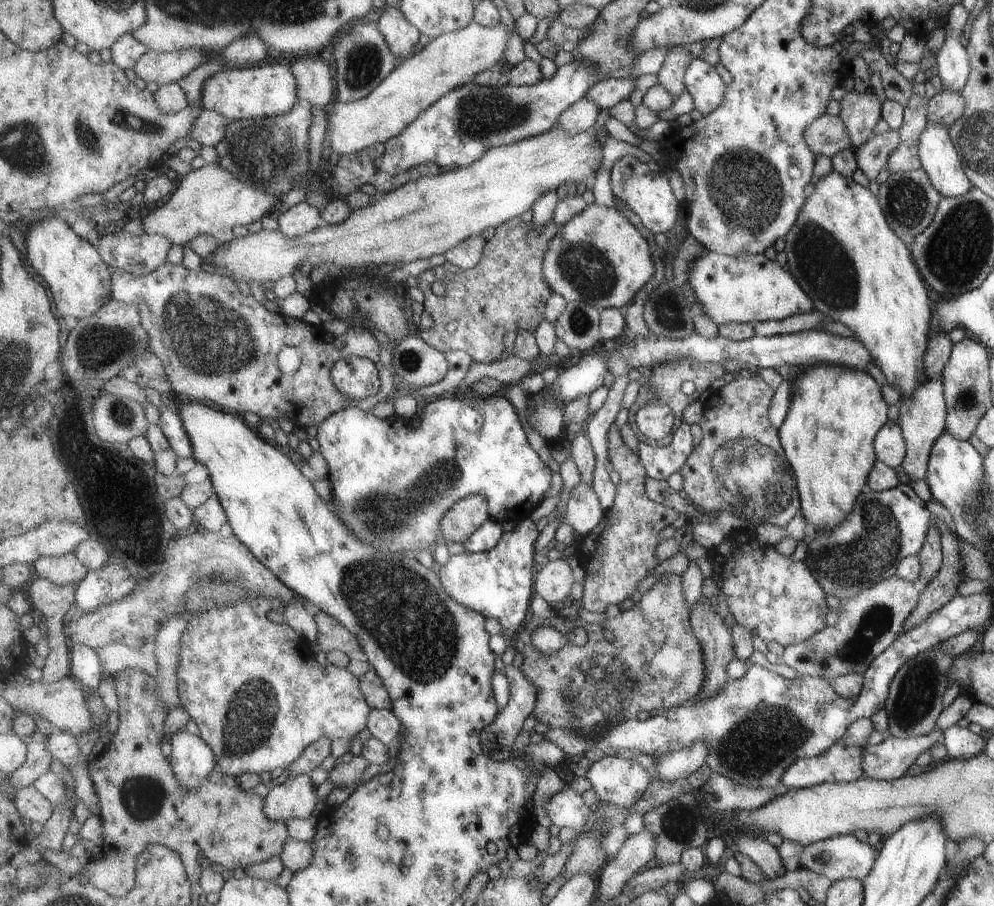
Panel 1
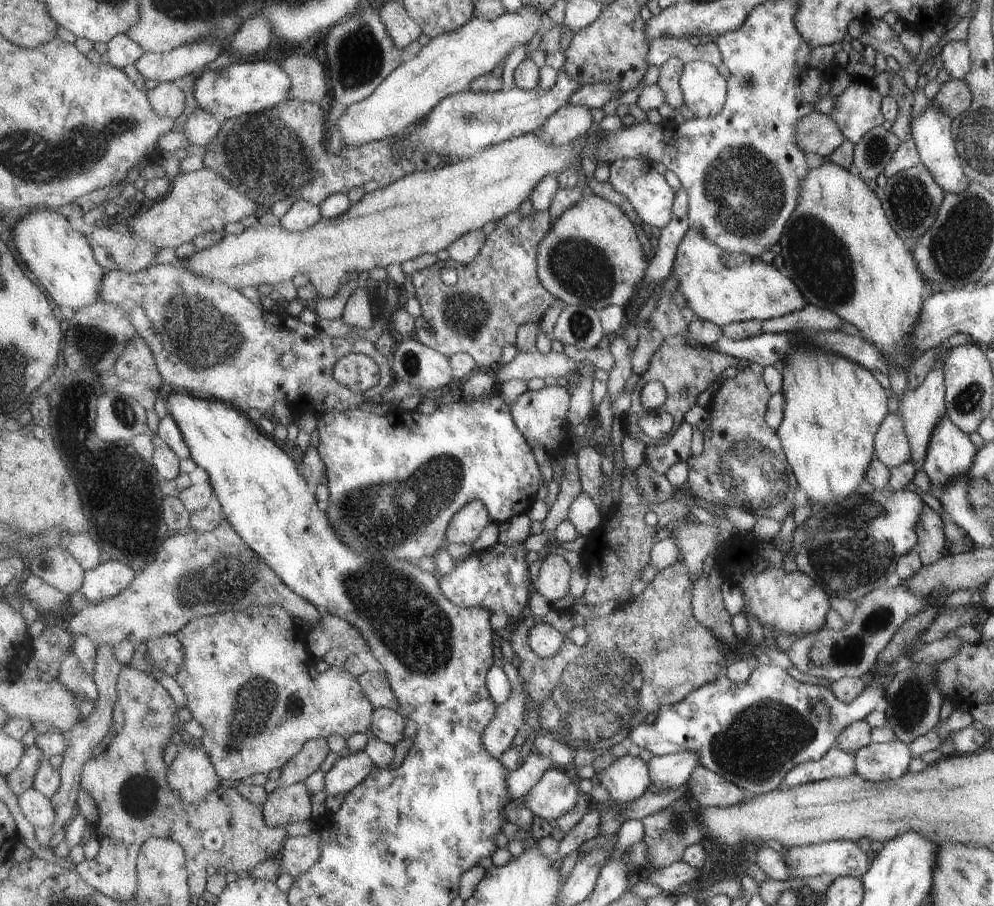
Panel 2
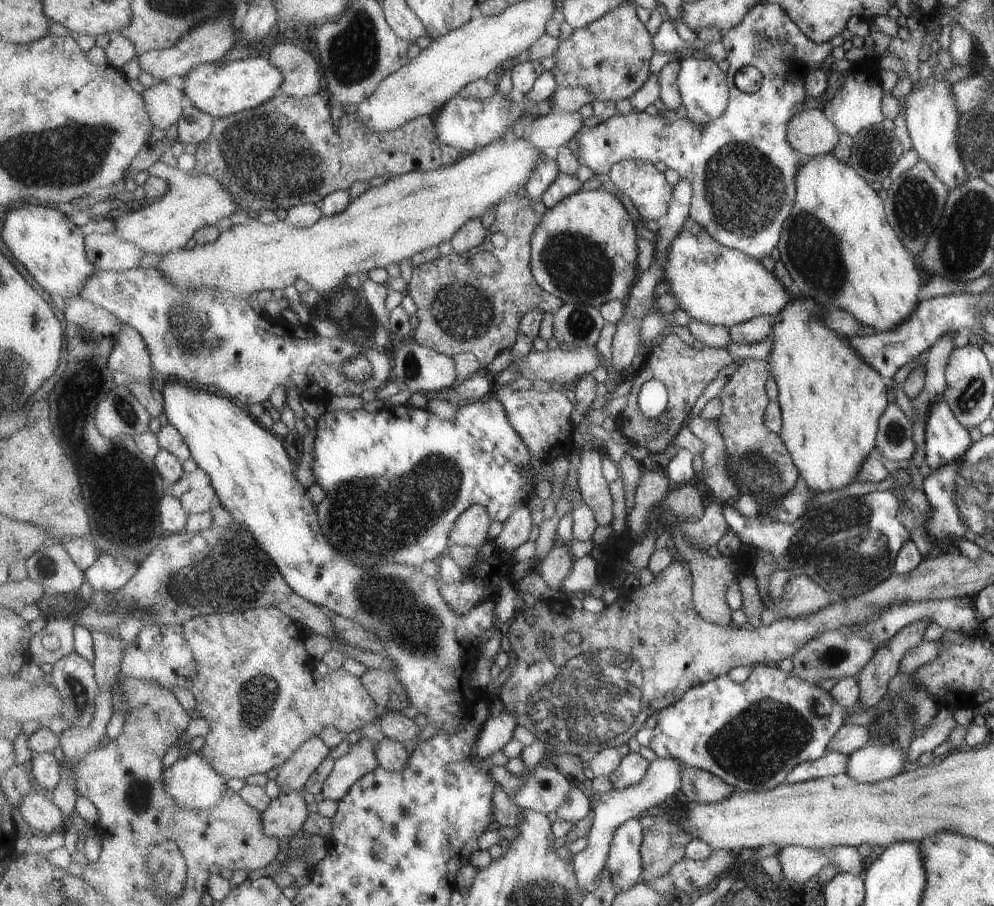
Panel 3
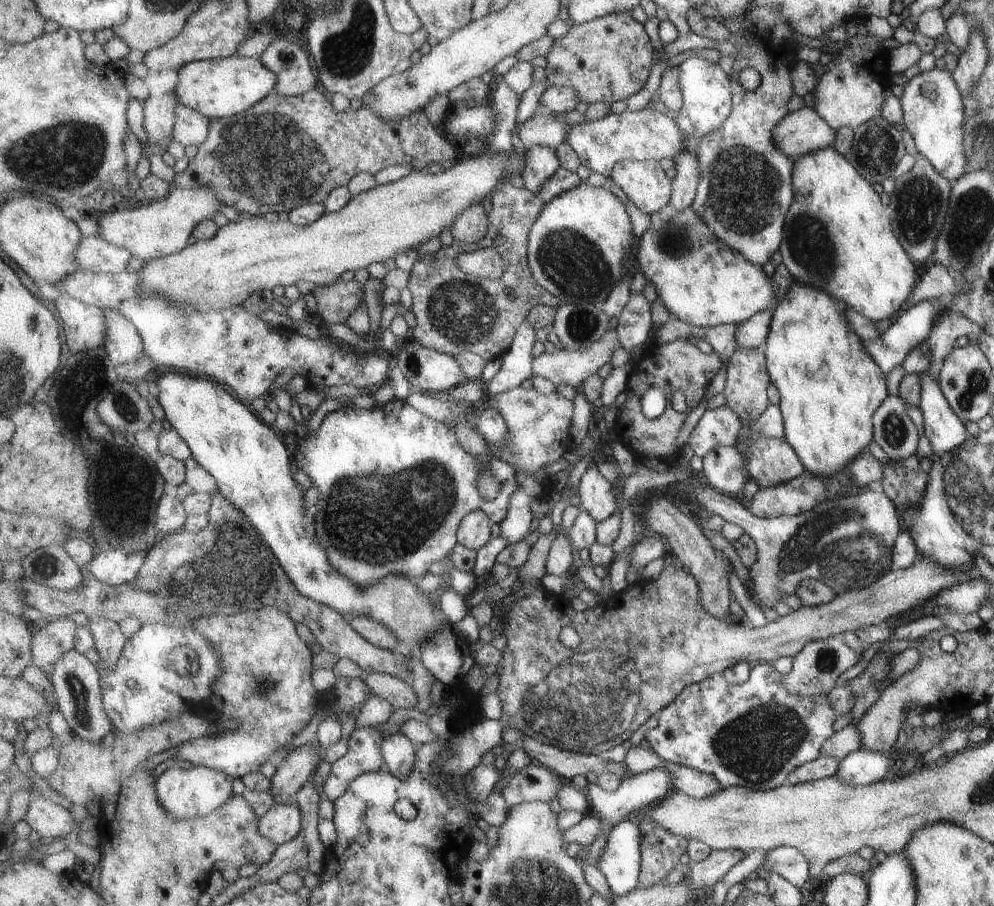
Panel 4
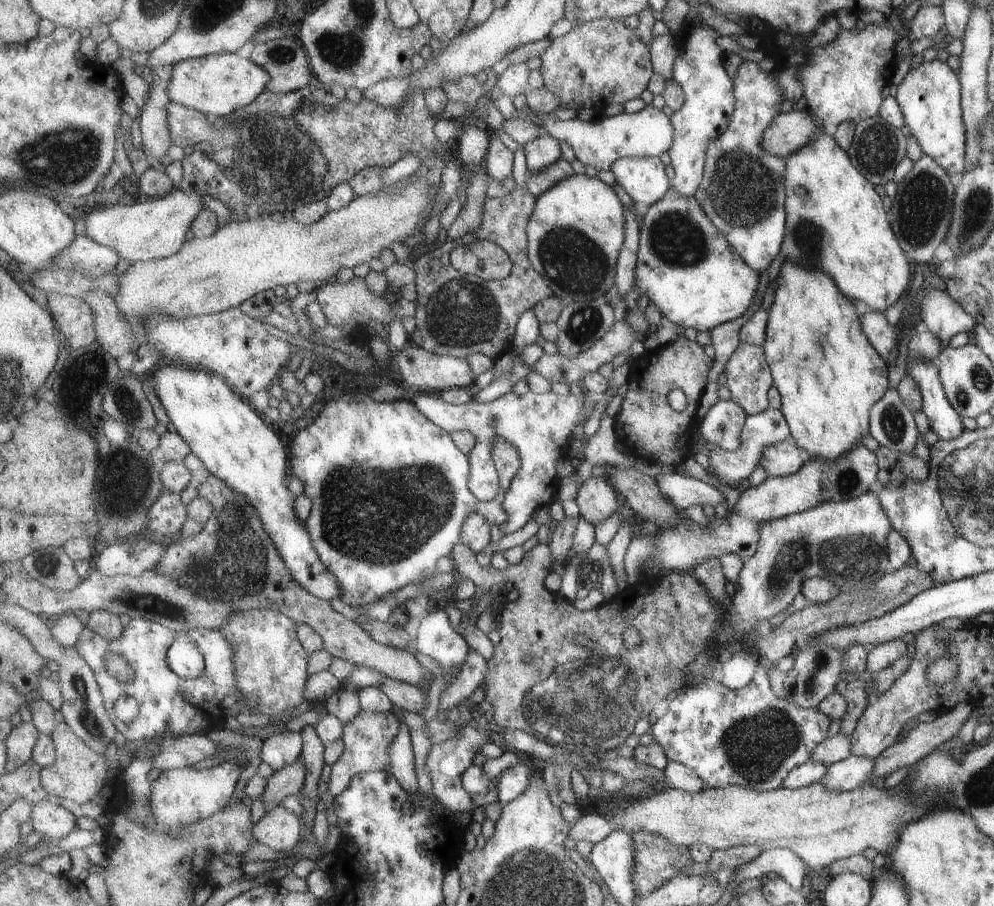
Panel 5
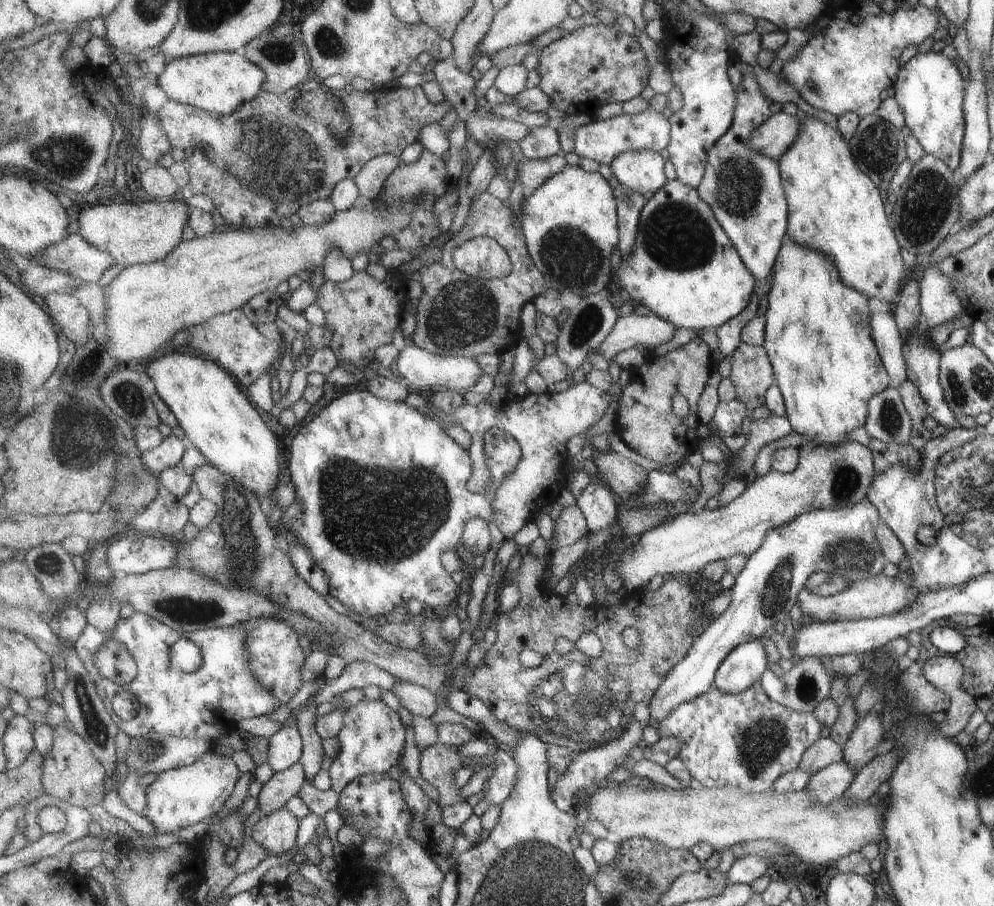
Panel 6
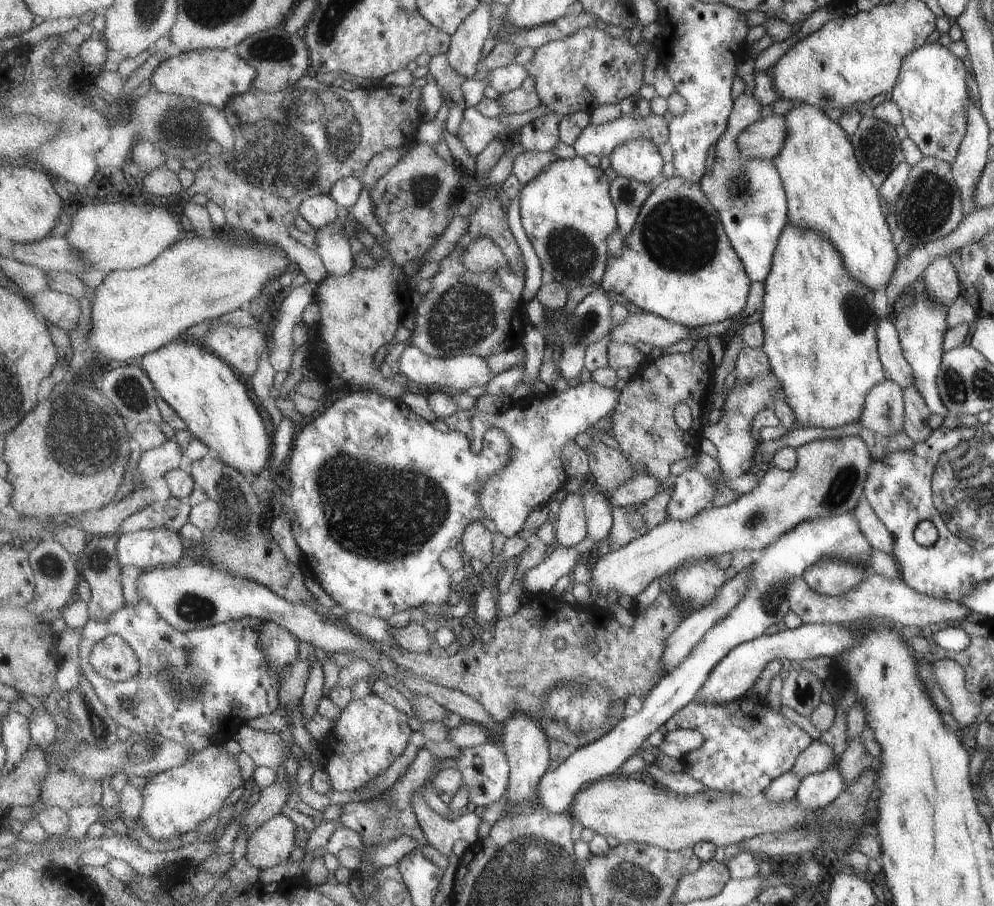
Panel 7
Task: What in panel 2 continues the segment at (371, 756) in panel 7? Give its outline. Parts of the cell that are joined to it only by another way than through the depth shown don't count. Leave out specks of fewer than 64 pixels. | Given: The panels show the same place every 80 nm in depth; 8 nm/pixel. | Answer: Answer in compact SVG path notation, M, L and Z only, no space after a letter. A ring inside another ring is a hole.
M365 749L340 758L325 777L325 792L329 795L351 793L375 768L375 762Z

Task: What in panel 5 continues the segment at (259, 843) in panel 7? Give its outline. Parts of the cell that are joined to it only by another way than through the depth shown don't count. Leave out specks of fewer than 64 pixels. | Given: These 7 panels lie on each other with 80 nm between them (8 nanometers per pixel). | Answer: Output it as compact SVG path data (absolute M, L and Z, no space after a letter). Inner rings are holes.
M278 805L268 810L267 815L255 825L254 834L259 843L274 851L292 850L299 842L302 816L289 812Z

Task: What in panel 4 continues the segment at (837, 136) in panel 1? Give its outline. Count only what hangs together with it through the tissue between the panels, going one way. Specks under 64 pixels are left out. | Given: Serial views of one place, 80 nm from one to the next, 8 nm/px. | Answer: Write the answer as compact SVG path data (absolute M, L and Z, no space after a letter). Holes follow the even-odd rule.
M808 104L788 112L774 129L776 144L788 156L805 156L829 148L835 138L835 130Z

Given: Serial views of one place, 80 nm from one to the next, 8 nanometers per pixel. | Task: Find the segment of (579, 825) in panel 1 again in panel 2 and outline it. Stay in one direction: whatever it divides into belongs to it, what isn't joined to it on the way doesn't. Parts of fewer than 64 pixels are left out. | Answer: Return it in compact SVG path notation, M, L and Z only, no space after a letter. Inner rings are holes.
M553 767L537 786L526 795L526 806L545 820L559 820L559 816L573 810L581 792L567 769Z

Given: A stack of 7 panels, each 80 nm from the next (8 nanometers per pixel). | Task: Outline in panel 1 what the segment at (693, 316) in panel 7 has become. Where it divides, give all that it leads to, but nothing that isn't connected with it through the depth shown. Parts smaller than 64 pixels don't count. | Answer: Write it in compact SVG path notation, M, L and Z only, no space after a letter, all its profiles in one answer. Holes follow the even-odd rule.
M703 248L689 268L689 285L695 302L715 325L783 320L811 310L808 294L785 266L769 260L762 253L721 255Z

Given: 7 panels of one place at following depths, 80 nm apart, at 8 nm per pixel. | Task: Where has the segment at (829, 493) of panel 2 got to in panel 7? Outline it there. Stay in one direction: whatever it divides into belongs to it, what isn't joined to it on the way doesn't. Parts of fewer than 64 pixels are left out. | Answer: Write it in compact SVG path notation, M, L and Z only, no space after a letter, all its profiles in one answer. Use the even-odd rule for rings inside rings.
M791 223L785 224L784 231L781 232L780 238L777 240L776 251L773 252L772 268L767 279L763 282L763 286L763 304L761 304L763 308L761 308L760 324L763 326L764 342L760 348L768 357L772 374L778 380L779 386L781 386L781 392L785 396L787 406L793 412L796 426L835 429L849 423L859 422L861 412L864 411L865 396L868 395L869 390L875 384L885 380L884 366L881 365L880 356L877 356L879 351L876 348L877 316L871 310L871 306L873 306L873 291L861 286L857 280L853 280L849 276L843 262L841 262L841 257L837 254L837 250L819 232L803 230L803 228L793 226Z

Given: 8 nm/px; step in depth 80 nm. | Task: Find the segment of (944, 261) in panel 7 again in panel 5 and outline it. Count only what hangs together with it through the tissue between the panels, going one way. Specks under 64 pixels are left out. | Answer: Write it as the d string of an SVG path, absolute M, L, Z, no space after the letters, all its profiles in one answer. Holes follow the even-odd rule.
M927 290L919 303L923 328L937 338L943 349L952 336L967 333L976 326L975 320L965 314L961 304L957 304L944 290Z

